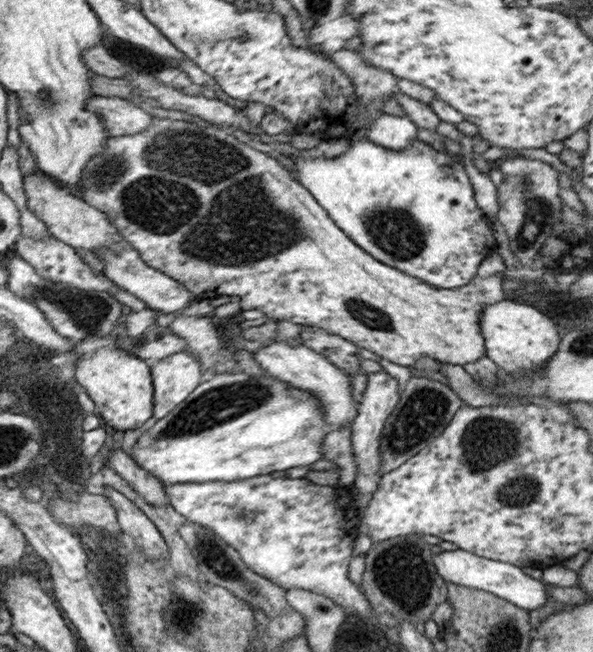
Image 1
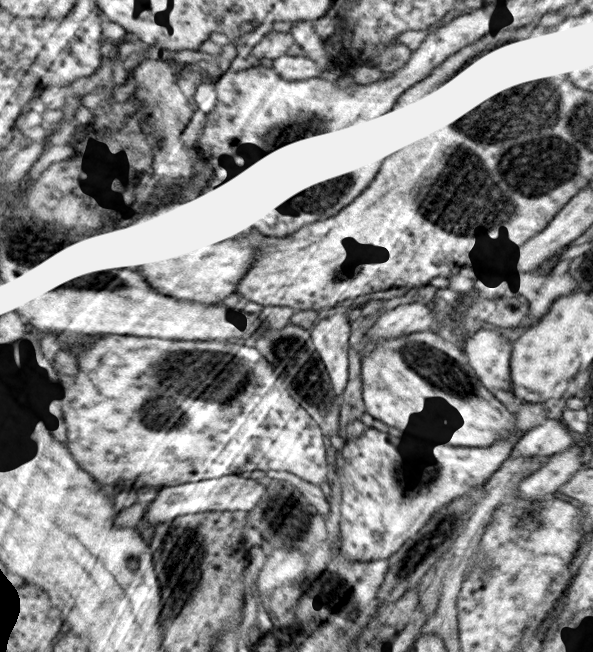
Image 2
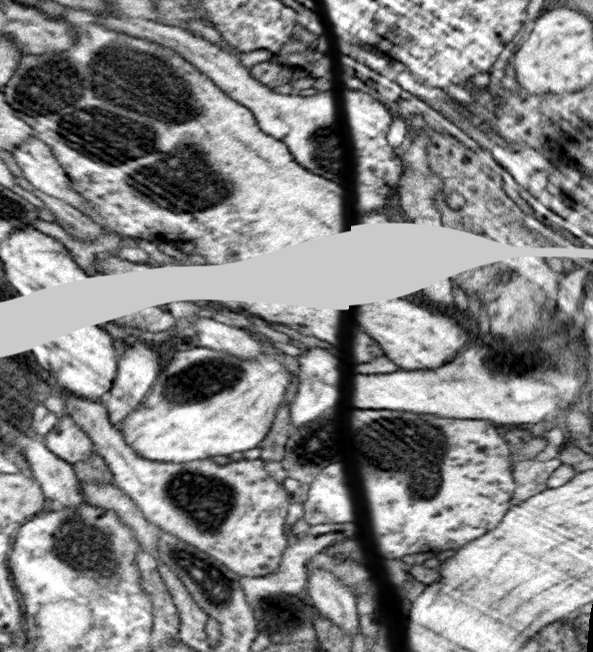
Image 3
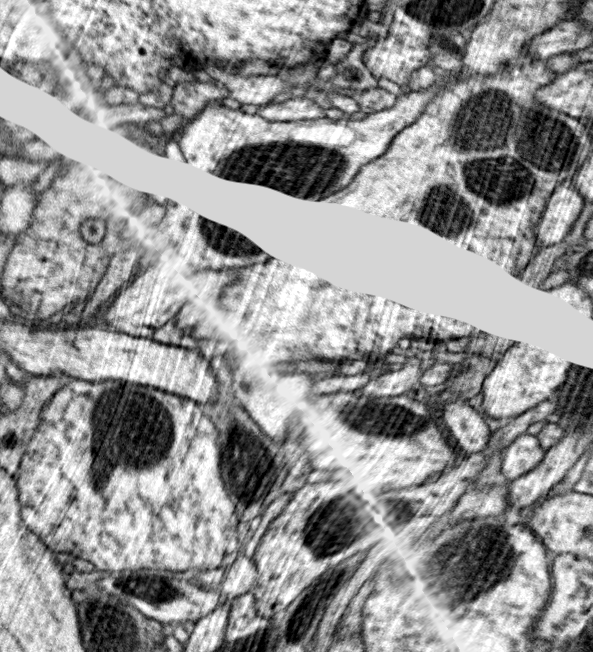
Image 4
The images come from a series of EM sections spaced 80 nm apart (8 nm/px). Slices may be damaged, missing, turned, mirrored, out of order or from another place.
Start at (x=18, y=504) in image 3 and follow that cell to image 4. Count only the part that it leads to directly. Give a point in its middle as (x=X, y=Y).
(x=573, y=523)

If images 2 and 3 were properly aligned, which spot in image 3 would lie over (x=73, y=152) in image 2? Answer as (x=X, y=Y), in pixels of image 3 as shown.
(x=512, y=225)

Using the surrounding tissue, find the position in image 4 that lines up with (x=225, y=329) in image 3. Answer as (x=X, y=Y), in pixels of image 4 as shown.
(x=379, y=381)

